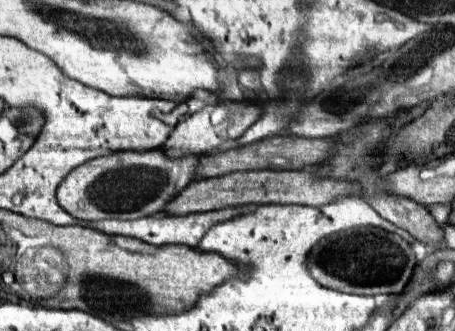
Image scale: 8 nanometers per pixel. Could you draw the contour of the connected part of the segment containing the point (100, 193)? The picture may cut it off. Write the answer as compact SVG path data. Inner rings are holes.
M160 149L144 153L120 151L106 157L96 157L74 167L64 177L56 193L58 205L62 205L66 213L82 221L150 217L160 213L164 205L194 179L196 165L198 165L196 157L170 161Z

